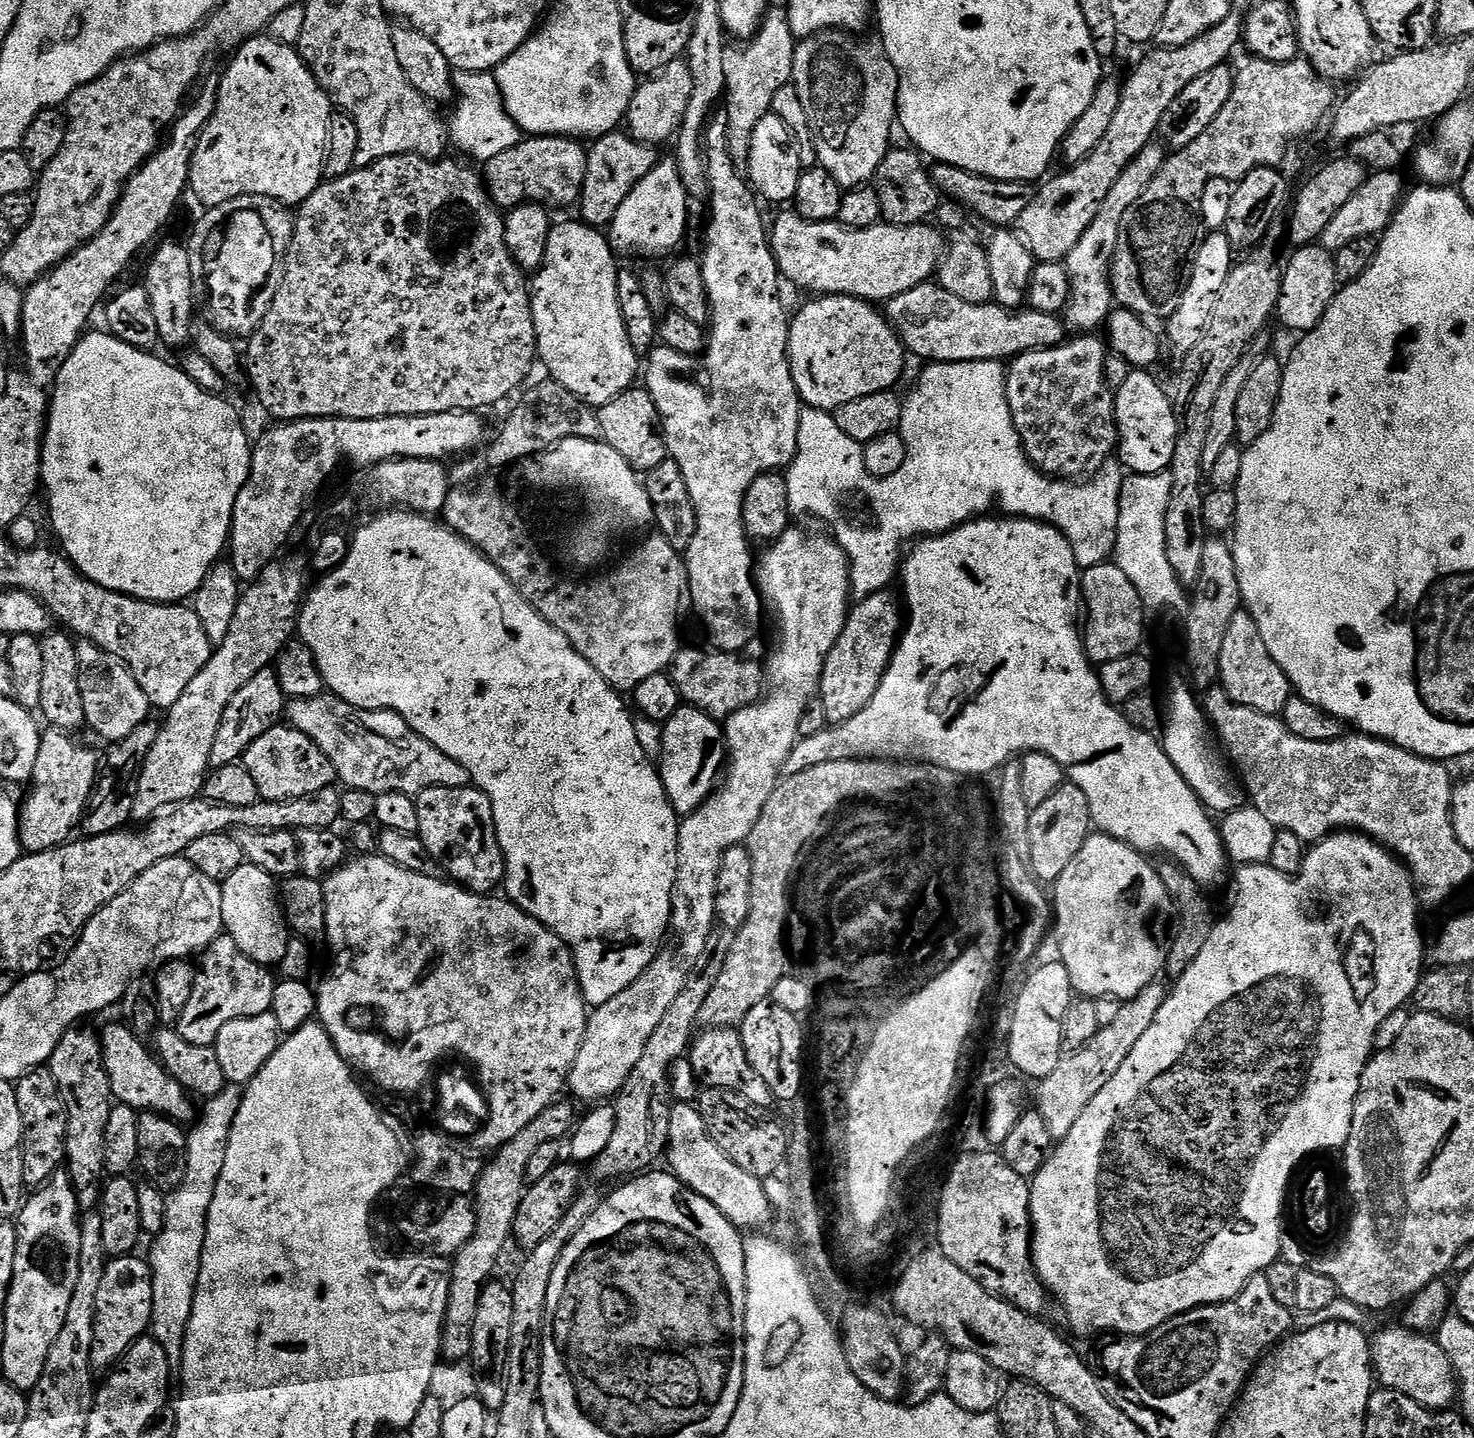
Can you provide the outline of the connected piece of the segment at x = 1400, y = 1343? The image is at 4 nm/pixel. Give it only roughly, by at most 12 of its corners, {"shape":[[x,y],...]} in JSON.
{"shape":[[1407,1326],[1370,1343],[1380,1388],[1448,1410],[1458,1377],[1439,1339]]}

